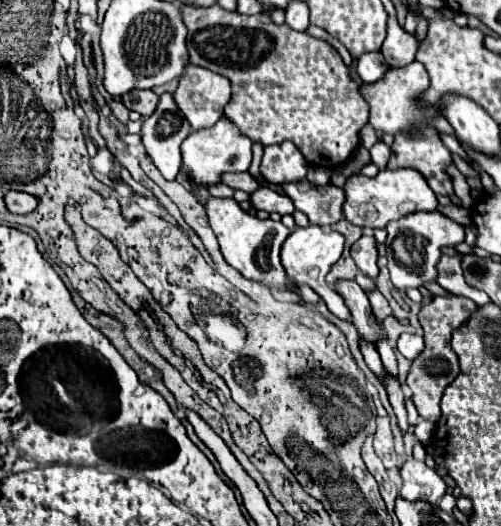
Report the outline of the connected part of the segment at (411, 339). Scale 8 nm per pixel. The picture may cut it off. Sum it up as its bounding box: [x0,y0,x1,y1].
[398,332,424,360]

